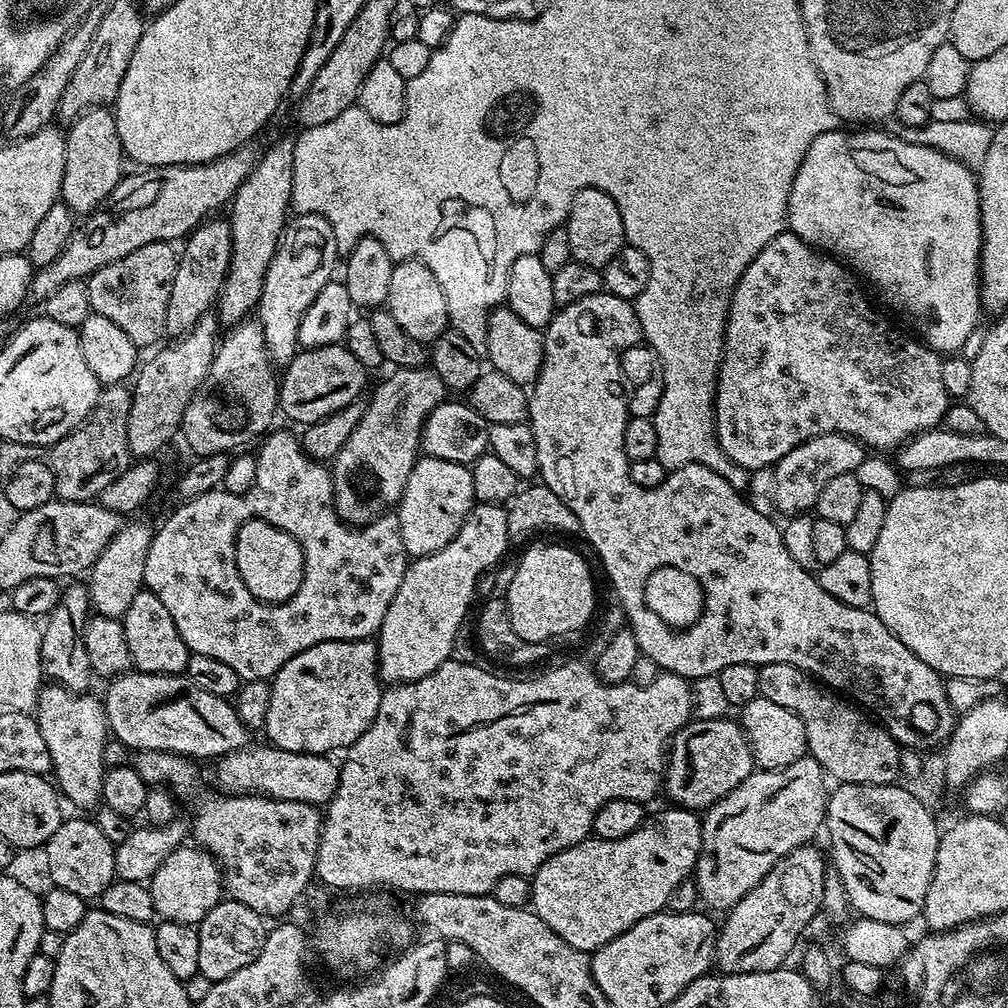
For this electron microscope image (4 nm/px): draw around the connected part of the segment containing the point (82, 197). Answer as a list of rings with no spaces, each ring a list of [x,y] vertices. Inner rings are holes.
[[[107,107],[83,112],[71,121],[69,128],[72,129],[66,132],[66,170],[62,174],[60,200],[73,214],[87,214],[101,207],[122,179],[124,147],[118,138],[115,115]]]

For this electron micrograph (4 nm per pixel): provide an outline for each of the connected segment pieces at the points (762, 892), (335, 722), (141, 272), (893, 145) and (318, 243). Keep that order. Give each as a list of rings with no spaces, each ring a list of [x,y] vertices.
[[[803,844],[798,850],[786,854],[772,869],[766,878],[762,878],[754,890],[750,890],[733,908],[727,909],[728,916],[718,928],[716,937],[716,954],[714,964],[721,973],[746,974],[783,967],[795,948],[800,934],[806,926],[819,914],[824,903],[826,874],[829,872],[826,856],[812,844]]]
[[[375,639],[367,640],[331,640],[318,642],[310,650],[302,650],[282,670],[272,677],[270,690],[270,707],[266,710],[266,722],[263,735],[269,736],[271,747],[290,750],[291,752],[335,753],[335,748],[347,750],[350,745],[362,738],[374,722],[380,705],[382,681],[378,671],[378,644]]]
[[[150,242],[146,246],[138,246],[138,250],[134,250],[134,254],[126,254],[126,258],[118,258],[118,262],[110,262],[110,266],[102,266],[86,280],[90,290],[90,306],[93,313],[102,318],[110,318],[110,322],[117,324],[130,337],[130,342],[134,342],[137,350],[144,350],[148,347],[151,349],[159,345],[166,336],[164,330],[166,306],[170,306],[170,286],[174,286],[177,259],[177,249],[171,243]]]
[[[843,130],[827,132],[814,138],[814,142],[810,142],[810,150],[806,150],[806,158],[802,162],[802,166],[798,166],[794,186],[790,186],[787,227],[798,238],[806,241],[811,248],[843,262],[853,273],[859,274],[865,281],[868,279],[884,295],[884,300],[890,307],[905,312],[916,323],[917,330],[915,329],[915,331],[919,333],[928,347],[941,354],[956,352],[971,338],[976,323],[979,322],[980,316],[982,317],[980,302],[982,225],[980,224],[980,186],[977,177],[974,175],[973,169],[967,168],[962,162],[951,160],[946,154],[942,154],[930,146],[914,146],[914,142],[902,142],[902,138],[893,136],[891,131],[848,131],[852,132],[843,132]]]
[[[306,214],[287,221],[276,253],[266,270],[258,305],[258,319],[266,338],[266,351],[273,365],[287,366],[296,357],[298,322],[302,322],[302,314],[306,314],[310,302],[318,298],[322,286],[334,279],[335,272],[332,271],[338,268],[336,259],[338,253],[334,230],[326,217]]]

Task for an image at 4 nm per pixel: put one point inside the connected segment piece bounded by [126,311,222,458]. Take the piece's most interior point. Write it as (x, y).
(170, 379)

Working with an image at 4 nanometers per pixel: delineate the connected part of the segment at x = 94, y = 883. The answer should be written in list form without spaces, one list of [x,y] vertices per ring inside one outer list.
[[[61,819],[58,830],[50,834],[48,843],[43,845],[46,875],[53,879],[54,886],[73,891],[77,896],[87,900],[97,899],[106,886],[116,879],[114,870],[114,850],[116,845],[98,830],[95,819],[68,820]]]

